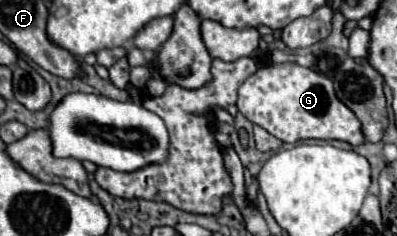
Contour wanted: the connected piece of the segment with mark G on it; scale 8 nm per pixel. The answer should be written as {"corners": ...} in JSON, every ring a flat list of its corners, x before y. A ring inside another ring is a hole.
{"corners":[[270,64,258,68,238,90,238,110,254,124,268,130,282,142,308,138,342,140,352,146,366,142,356,114,338,100,332,80,298,64]]}

